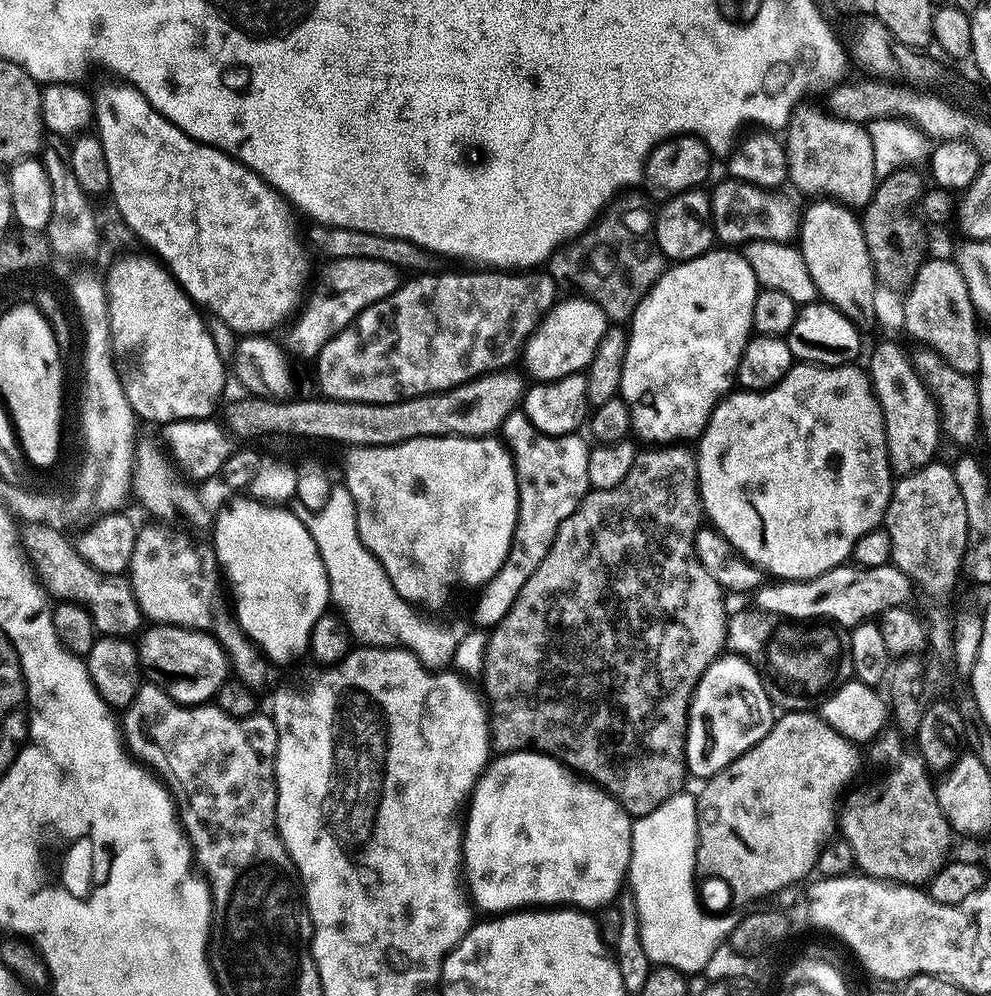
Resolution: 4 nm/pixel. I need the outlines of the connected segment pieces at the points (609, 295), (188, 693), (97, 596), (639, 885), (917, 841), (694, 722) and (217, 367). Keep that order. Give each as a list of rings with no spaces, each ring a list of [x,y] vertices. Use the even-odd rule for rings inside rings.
[[[636,194],[617,199],[588,231],[569,240],[546,262],[546,271],[555,284],[597,304],[612,322],[631,321],[642,298],[666,271],[666,257],[656,241],[653,213],[648,213],[643,202],[632,195]]]
[[[176,624],[148,627],[143,629],[138,640],[139,660],[147,671],[149,668],[156,675],[153,676],[155,683],[166,686],[168,696],[179,704],[199,706],[209,703],[230,678],[228,655],[216,637],[208,632],[195,632],[192,628],[179,628]]]
[[[25,523],[22,528],[24,550],[49,597],[60,602],[72,601],[80,604],[92,616],[95,631],[101,637],[135,637],[141,631],[146,617],[134,598],[131,583],[123,575],[106,574],[90,566],[90,562],[86,562],[82,554],[78,554],[75,543],[64,536],[66,535],[63,531],[52,529],[46,524]]]
[[[681,790],[662,802],[658,810],[637,816],[632,822],[632,853],[626,884],[638,910],[642,947],[646,949],[653,965],[673,968],[685,974],[703,973],[714,950],[729,939],[733,925],[723,924],[718,917],[707,916],[703,912],[705,909],[698,899],[698,888],[694,883],[696,879],[696,796],[688,793],[688,790]]]
[[[892,726],[885,727],[867,745],[866,751],[866,772],[868,768],[868,780],[872,784],[853,787],[843,797],[838,808],[839,835],[851,846],[856,859],[855,867],[863,875],[876,876],[879,880],[894,880],[901,884],[923,885],[945,863],[944,851],[954,839],[952,828],[942,814],[942,806],[938,806],[936,786],[930,769],[920,757],[919,751],[910,746],[909,737]]]
[[[721,654],[708,667],[696,687],[688,707],[688,729],[684,743],[684,763],[687,771],[699,778],[718,774],[746,750],[750,750],[772,729],[774,705],[768,696],[765,681],[760,681],[751,659],[733,654]]]
[[[126,256],[118,261],[106,275],[106,287],[108,290],[108,317],[110,318],[110,334],[112,335],[112,357],[116,359],[118,378],[122,382],[122,390],[126,390],[126,398],[130,406],[136,411],[141,421],[157,420],[160,426],[170,424],[174,420],[207,420],[213,415],[216,403],[224,392],[224,368],[226,372],[226,360],[218,354],[218,346],[214,346],[214,338],[210,338],[206,327],[205,317],[200,317],[201,312],[192,299],[181,288],[180,283],[173,278],[171,272],[159,259],[144,258],[142,256]]]

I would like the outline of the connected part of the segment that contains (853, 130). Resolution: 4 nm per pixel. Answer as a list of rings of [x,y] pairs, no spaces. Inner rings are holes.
[[[801,102],[797,104],[792,116],[788,120],[786,135],[782,143],[788,159],[788,179],[791,187],[805,192],[808,198],[833,198],[848,205],[853,210],[863,210],[872,201],[872,195],[878,183],[874,170],[874,146],[863,124],[855,124],[849,120],[835,116],[827,107],[819,108],[816,104]]]

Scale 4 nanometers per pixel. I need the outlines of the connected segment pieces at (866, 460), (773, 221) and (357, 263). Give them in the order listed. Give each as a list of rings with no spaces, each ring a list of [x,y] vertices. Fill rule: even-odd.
[[[807,362],[793,363],[792,369],[779,380],[773,387],[768,388],[764,392],[749,392],[747,390],[733,390],[728,393],[724,399],[716,403],[716,409],[710,414],[708,425],[705,426],[703,432],[698,437],[700,449],[695,449],[696,457],[696,483],[700,485],[700,507],[703,515],[706,517],[707,523],[716,531],[720,532],[726,538],[726,542],[730,542],[730,546],[734,546],[736,551],[749,560],[751,564],[755,564],[761,572],[769,577],[775,578],[777,581],[786,580],[813,580],[822,574],[826,574],[830,570],[839,568],[842,564],[847,564],[852,560],[852,551],[858,542],[858,538],[862,538],[862,534],[870,534],[870,530],[881,527],[884,523],[884,515],[888,509],[888,503],[892,497],[892,486],[894,483],[894,473],[892,471],[892,463],[888,461],[888,447],[886,446],[886,426],[884,425],[884,415],[882,414],[882,406],[876,397],[876,391],[872,388],[871,379],[863,367],[856,368],[855,363],[842,364],[839,366],[821,366],[818,364],[810,364]]]
[[[724,178],[724,181],[716,189],[711,189],[710,195],[712,197],[712,229],[716,231],[716,240],[719,243],[743,246],[755,240],[769,240],[770,242],[786,244],[800,231],[801,213],[798,211],[798,208],[796,212],[795,206],[786,197],[776,196],[780,194],[777,194],[775,191],[759,188],[741,180]]]
[[[358,257],[333,259],[325,264],[312,293],[309,296],[307,293],[294,319],[287,325],[288,333],[284,336],[285,341],[283,340],[289,353],[292,351],[294,355],[301,356],[308,362],[315,361],[322,346],[326,346],[326,342],[330,342],[330,338],[337,336],[342,329],[349,327],[362,314],[362,310],[374,306],[374,302],[385,300],[398,287],[397,269],[384,261]]]

